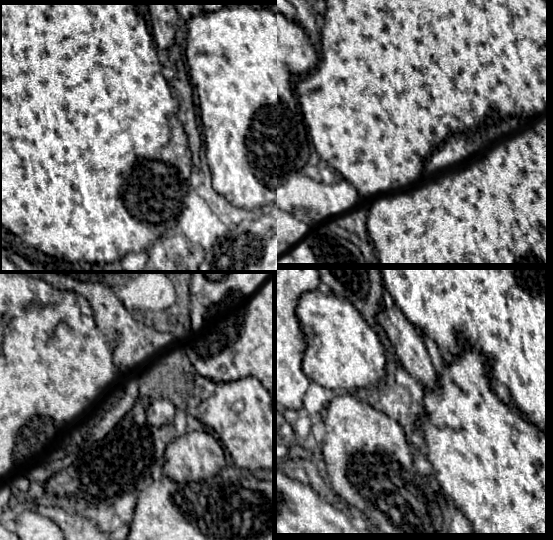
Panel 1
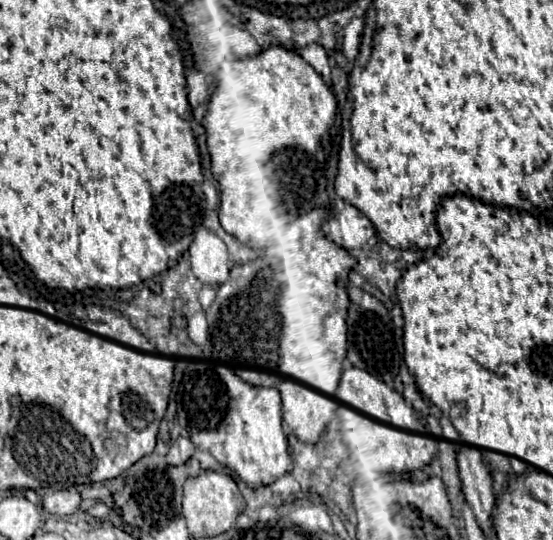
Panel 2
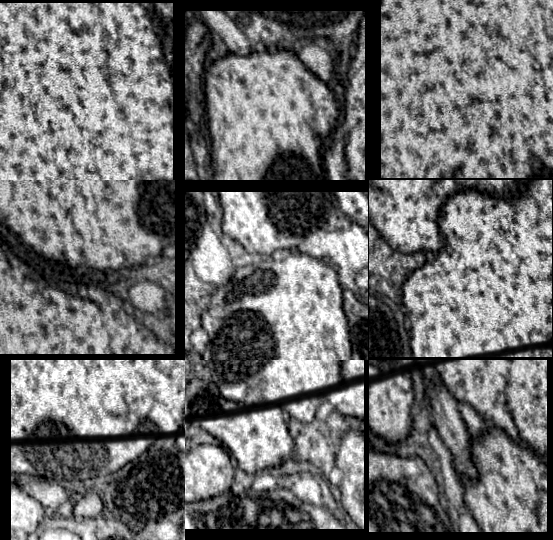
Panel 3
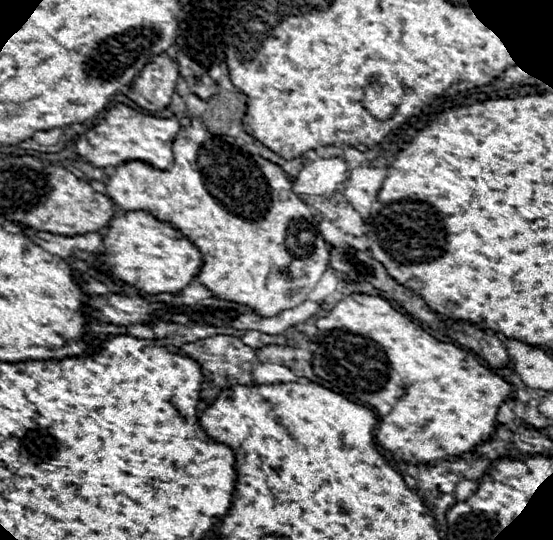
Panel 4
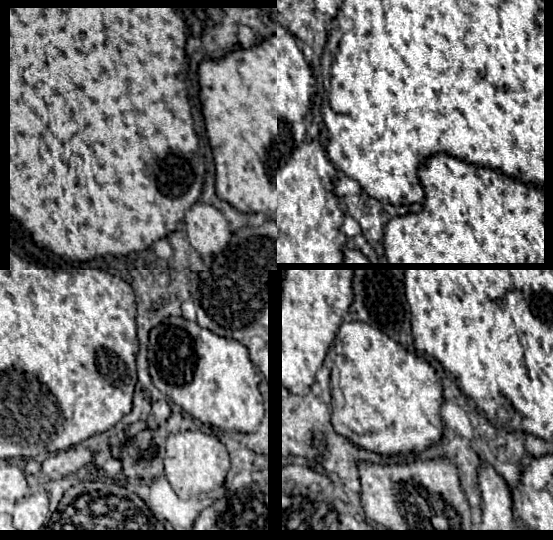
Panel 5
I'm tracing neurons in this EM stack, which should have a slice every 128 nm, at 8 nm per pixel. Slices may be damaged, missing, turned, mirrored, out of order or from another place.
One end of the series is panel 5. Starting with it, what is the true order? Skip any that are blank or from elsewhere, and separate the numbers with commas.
5, 2, 3, 1, 4

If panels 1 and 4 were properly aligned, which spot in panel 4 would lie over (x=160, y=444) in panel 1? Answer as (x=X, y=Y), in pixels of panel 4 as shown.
(x=185, y=61)

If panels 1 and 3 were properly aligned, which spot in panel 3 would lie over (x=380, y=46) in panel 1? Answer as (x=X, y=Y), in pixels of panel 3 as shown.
(x=419, y=76)

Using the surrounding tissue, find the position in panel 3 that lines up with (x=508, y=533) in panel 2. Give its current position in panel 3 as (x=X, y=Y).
(x=500, y=524)

